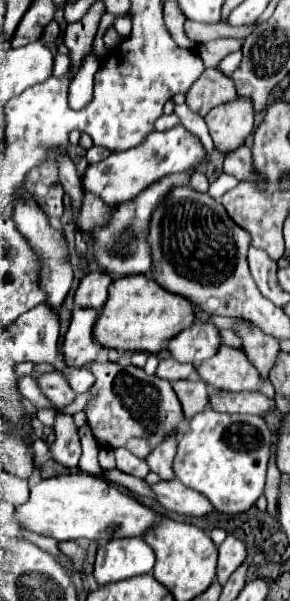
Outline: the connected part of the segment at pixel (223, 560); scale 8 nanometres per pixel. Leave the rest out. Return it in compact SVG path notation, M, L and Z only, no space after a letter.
M228 535L226 541L218 549L218 567L216 567L216 581L224 585L228 577L244 563L246 547L234 535Z

